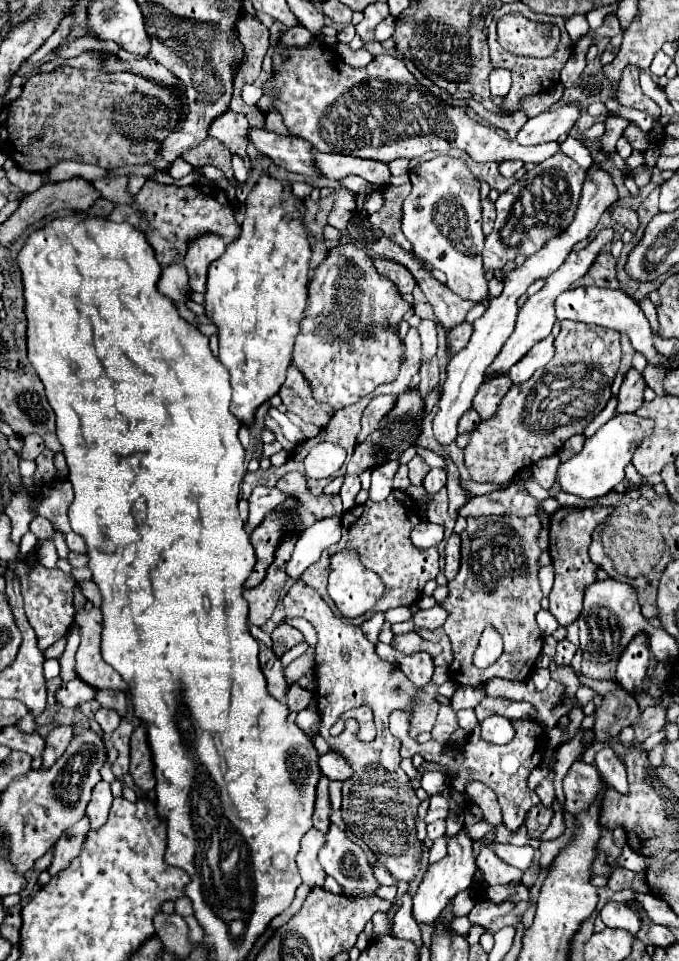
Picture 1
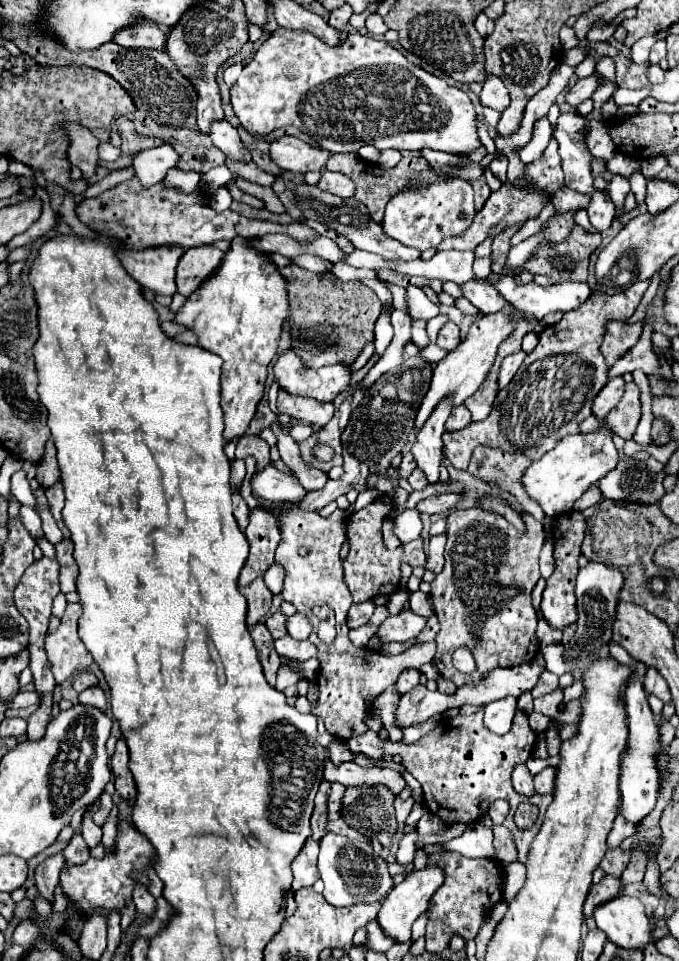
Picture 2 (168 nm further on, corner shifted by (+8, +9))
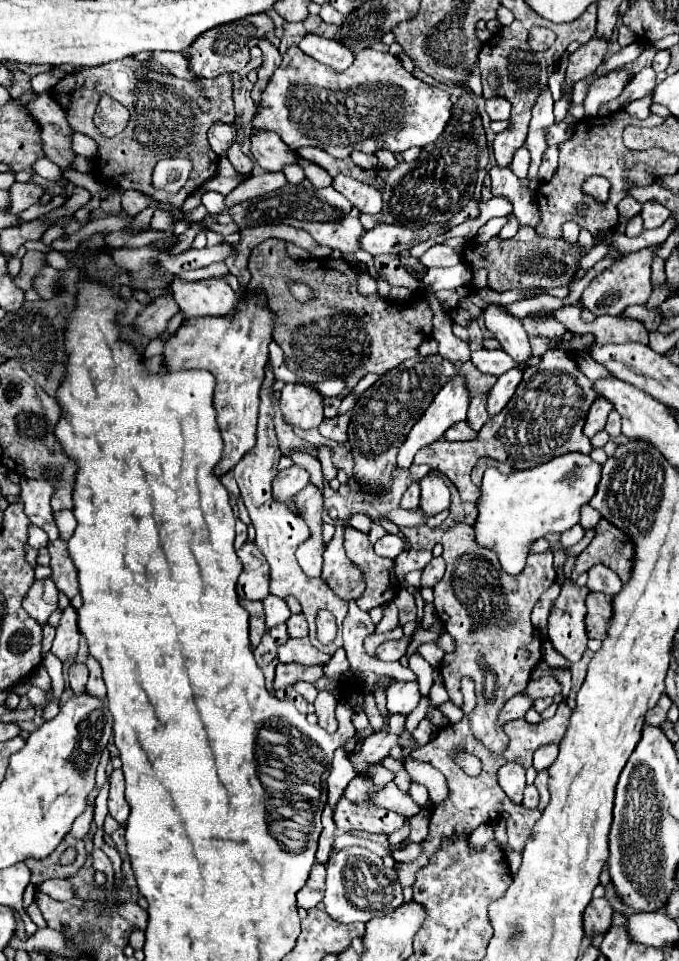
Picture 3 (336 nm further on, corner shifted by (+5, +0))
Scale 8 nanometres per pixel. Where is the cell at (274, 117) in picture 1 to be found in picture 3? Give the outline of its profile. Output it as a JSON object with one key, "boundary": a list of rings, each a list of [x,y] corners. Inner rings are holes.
{"boundary":[[[468,93],[454,103],[452,117],[444,133],[438,137],[438,141],[432,145],[426,145],[420,151],[422,161],[420,159],[412,163],[400,161],[392,171],[386,171],[386,169],[366,171],[366,169],[358,169],[358,165],[354,165],[350,157],[334,159],[332,155],[328,155],[318,147],[300,147],[298,153],[304,159],[310,159],[312,163],[318,163],[320,167],[324,167],[330,175],[344,173],[348,177],[360,179],[362,183],[376,187],[384,195],[382,219],[362,219],[360,223],[364,229],[372,229],[378,223],[396,223],[412,229],[426,227],[430,223],[446,223],[456,213],[460,213],[472,199],[474,187],[478,183],[478,165],[488,165],[486,133],[484,133],[478,109],[472,109],[472,101]],[[390,199],[392,199],[392,207],[390,207]]]}

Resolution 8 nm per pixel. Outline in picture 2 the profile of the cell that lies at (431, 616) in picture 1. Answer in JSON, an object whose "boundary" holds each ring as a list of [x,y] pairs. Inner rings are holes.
{"boundary":[[[403,610],[397,616],[389,616],[377,630],[377,636],[383,642],[405,642],[417,638],[417,634],[425,628],[427,618],[415,614],[413,610]]]}

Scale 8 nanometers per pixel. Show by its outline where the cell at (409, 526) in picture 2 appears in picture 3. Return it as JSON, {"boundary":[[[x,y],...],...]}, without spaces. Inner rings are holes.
{"boundary":[[[384,535],[382,539],[378,539],[378,541],[376,541],[374,551],[376,551],[380,557],[396,559],[396,555],[404,551],[402,547],[404,547],[404,541],[402,541],[398,535]]]}

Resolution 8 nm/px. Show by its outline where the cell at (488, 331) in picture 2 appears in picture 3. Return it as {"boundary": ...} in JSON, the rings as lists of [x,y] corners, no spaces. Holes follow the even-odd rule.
{"boundary":[[[462,379],[446,383],[446,387],[442,387],[442,391],[434,397],[432,405],[416,421],[406,441],[402,443],[398,451],[398,469],[410,469],[418,449],[438,441],[448,427],[452,427],[458,421],[464,421],[466,411],[468,411],[466,383],[462,383]]]}

